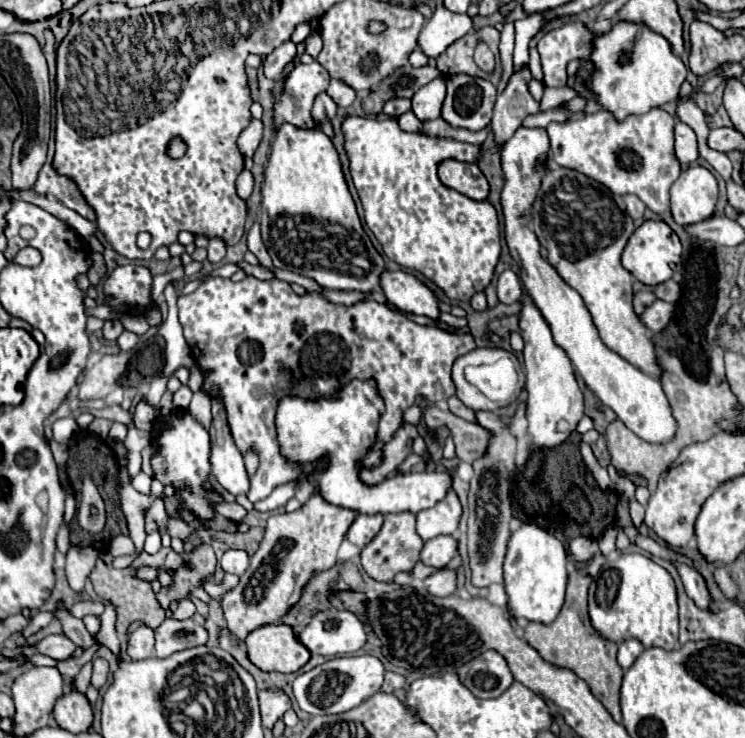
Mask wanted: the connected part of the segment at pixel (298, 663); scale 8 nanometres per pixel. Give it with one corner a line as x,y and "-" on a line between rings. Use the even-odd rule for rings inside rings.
267,624
245,638
249,658
265,672
297,672
311,654
287,624

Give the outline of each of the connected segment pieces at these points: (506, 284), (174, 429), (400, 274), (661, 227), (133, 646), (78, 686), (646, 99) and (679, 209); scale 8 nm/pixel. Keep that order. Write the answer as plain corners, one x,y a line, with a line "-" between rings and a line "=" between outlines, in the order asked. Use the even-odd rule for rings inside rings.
505,270
499,276
497,294
499,294
499,300
503,304
513,304
513,302
519,302
523,298
523,284
513,270
=
173,412
169,418
165,418
161,422
161,434
153,440
153,446
157,448
157,456
153,456
151,464
155,468
155,476
163,482
163,484
173,484
175,492
185,500
185,506
193,510
193,514
197,516
197,520
193,522
185,522
179,518
169,518
169,526
167,532
171,536
179,536
181,540
191,538
193,530
197,528
197,524
203,524
203,520
211,518
215,512
211,508
211,502
221,502
221,496
215,492
205,492
203,490
203,480
211,480
211,442
209,442
209,432
191,418
191,414
185,412
=
385,270
381,274
381,292
389,302
393,302
397,308
405,312
423,314
433,320
439,318
435,294
413,274
407,274
403,270
395,270
395,272
=
645,220
629,238
623,252
623,266
647,286
657,286
671,278
673,266
681,260
679,236
663,220
=
139,626
135,632
129,634
129,642
127,642
127,654
133,660
143,660
143,658
151,658
153,656
153,630
147,626
=
85,664
83,670
81,670
73,680
75,680
75,688
73,688
73,690
85,694
85,690
87,690
87,686
89,686
89,680
91,680
91,664
=
615,20
611,32
595,36
593,46
595,52
591,54
591,60
595,70
591,74
589,88
597,96
597,102
605,110
611,110
617,120
623,120
629,114
645,114
651,108
677,100
687,68
671,52
671,46
663,36
651,32
643,24
=
689,166
671,186
671,214
677,224
707,220
717,202
717,180
703,166

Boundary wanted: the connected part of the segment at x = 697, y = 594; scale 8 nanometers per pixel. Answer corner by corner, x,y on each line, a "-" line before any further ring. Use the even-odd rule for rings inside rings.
679,564
677,570
679,570
679,576
683,580
683,586
685,586
685,592
689,594
689,598
693,598
697,608
707,610
711,606
711,594
707,590
707,584
705,584
703,576
687,564

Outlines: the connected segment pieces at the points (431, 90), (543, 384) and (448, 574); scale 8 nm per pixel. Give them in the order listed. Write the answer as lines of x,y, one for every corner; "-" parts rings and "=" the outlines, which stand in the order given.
439,76
431,80
423,88
419,88
413,96
413,112
421,122
435,120
441,116
441,104
445,100
445,78
=
523,298
523,310
519,320
525,342
523,354
527,366
527,420
529,434
533,436
529,452
535,452
539,448
553,448
567,440
567,436
575,430
577,422
583,418
583,394
575,380
571,360
567,358
565,350
555,344
549,324
529,298
=
439,570
425,580
425,588
433,596
451,596
455,594
455,572

